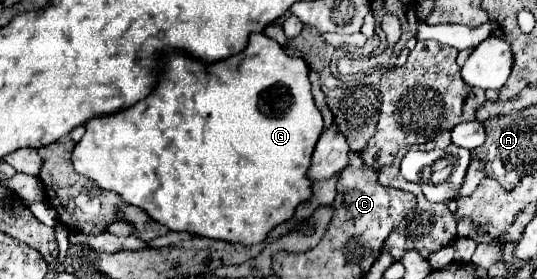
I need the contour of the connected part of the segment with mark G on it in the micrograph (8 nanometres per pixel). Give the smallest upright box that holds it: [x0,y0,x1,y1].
[72,33,324,245]

